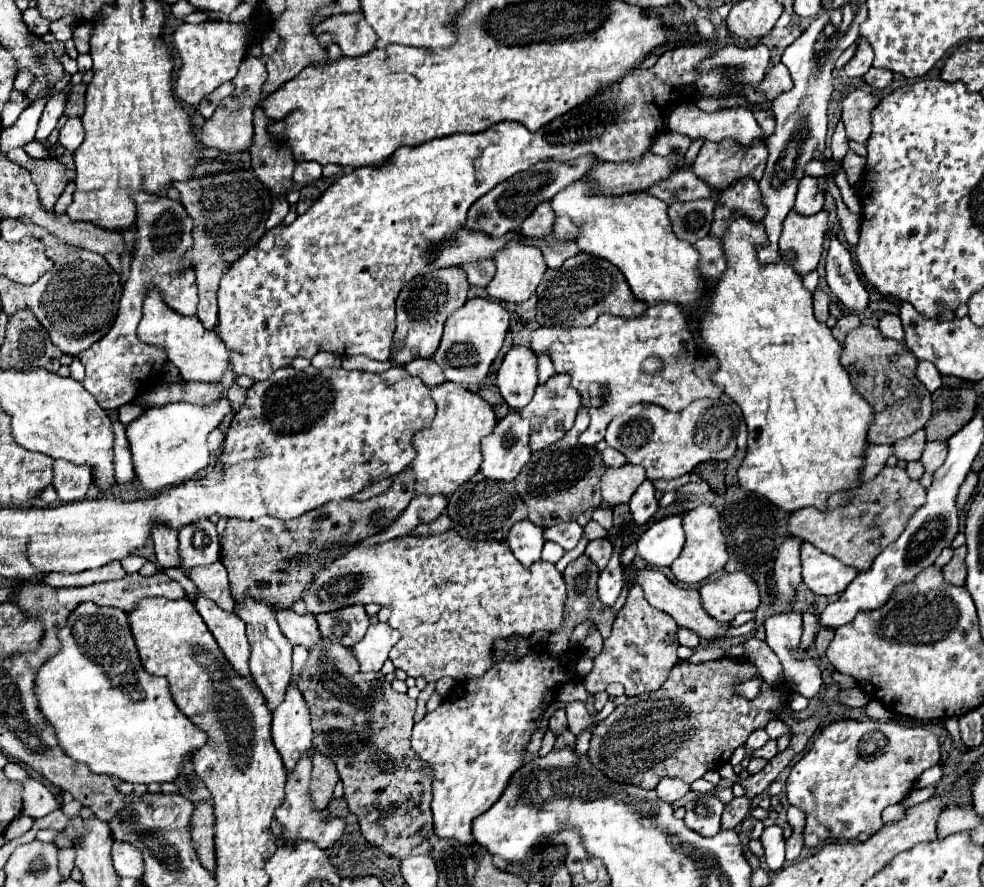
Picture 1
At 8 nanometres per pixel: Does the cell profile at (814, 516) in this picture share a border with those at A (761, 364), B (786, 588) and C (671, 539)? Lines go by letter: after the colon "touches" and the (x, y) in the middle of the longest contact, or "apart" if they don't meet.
A: touches (826, 502)
B: touches (797, 537)
C: apart

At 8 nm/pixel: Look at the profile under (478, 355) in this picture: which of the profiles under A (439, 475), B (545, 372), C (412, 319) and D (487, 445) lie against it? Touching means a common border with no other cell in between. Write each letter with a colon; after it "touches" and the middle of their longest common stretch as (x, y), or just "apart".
A: touches (456, 383)
B: apart
C: touches (443, 327)
D: apart

